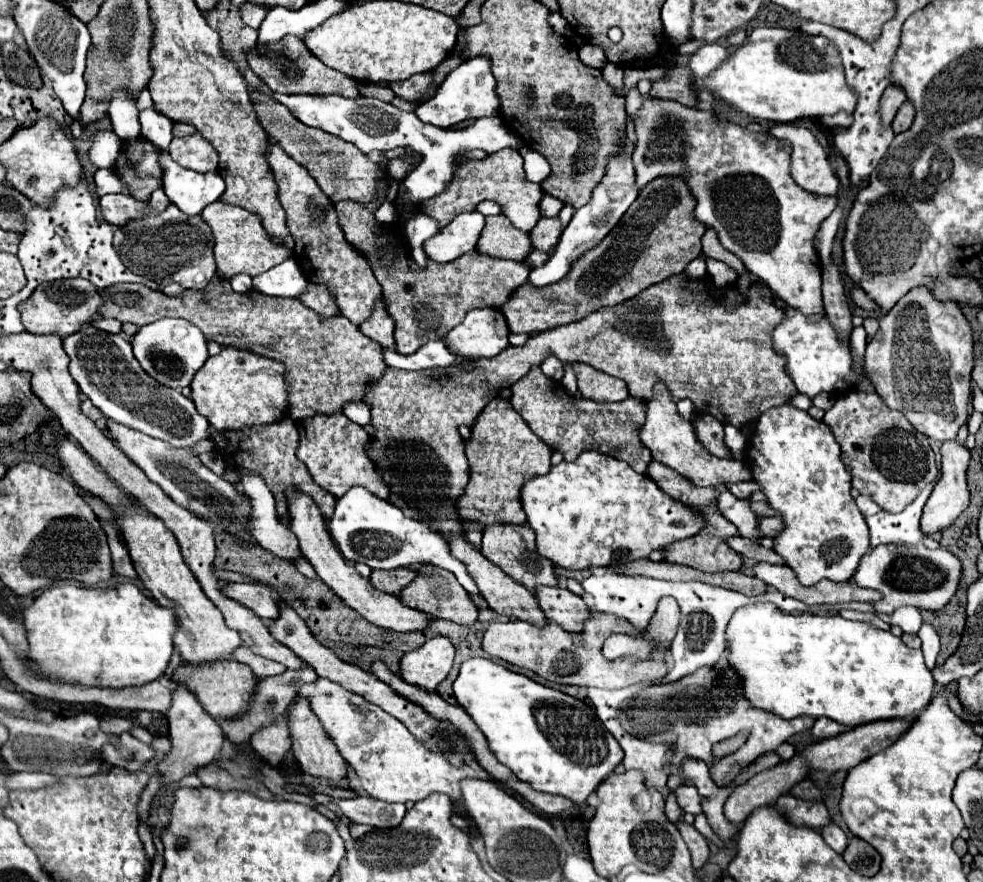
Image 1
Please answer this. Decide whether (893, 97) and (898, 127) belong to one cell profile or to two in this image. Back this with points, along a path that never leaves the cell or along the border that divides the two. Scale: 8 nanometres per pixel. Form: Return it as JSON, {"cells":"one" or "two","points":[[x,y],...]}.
{"cells":"two","points":[[892,126],[899,107],[908,100]]}

